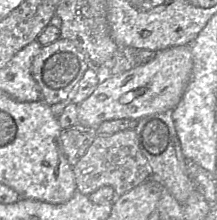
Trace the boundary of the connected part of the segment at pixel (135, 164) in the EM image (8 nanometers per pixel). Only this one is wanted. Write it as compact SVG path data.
M134 129L112 135L98 135L84 156L73 167L77 191L89 196L104 186L114 189L116 198L131 191L151 177L148 161L142 154Z

